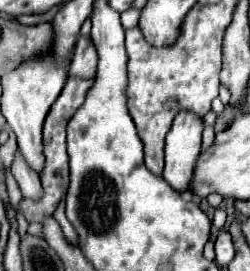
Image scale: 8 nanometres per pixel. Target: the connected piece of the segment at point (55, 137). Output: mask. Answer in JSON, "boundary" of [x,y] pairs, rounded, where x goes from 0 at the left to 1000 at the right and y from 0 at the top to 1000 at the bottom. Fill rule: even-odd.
{"boundary":[[[272,288],[248,347],[232,354],[232,369],[208,384],[192,428],[184,428],[184,450],[176,450],[176,576],[184,576],[184,598],[176,598],[176,620],[160,635],[160,664],[168,664],[168,694],[184,708],[168,708],[168,731],[160,738],[112,738],[112,731],[88,731],[80,738],[80,782],[96,790],[96,804],[112,819],[152,819],[152,812],[176,812],[176,797],[208,797],[224,760],[240,753],[240,738],[264,723],[264,701],[272,701],[272,568],[264,568],[264,458],[272,443],[296,428],[296,413],[336,384],[344,369],[344,339],[360,332],[376,295],[304,295],[304,288]]]}

